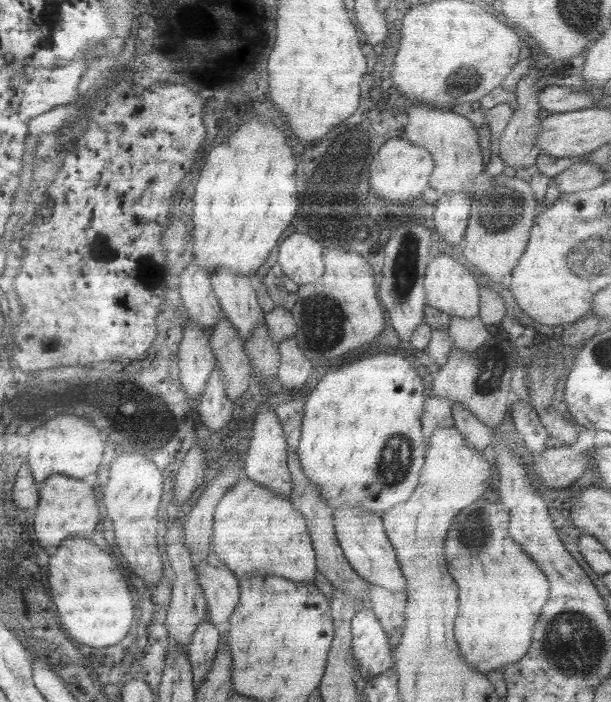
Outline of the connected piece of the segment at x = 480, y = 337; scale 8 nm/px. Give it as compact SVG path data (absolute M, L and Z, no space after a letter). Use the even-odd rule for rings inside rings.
M478 316L467 319L451 317L447 328L452 350L467 351L469 354L480 350L481 345L492 334L492 330L483 325Z

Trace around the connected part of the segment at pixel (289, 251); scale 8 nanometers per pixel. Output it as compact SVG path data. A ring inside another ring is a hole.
M289 234L279 241L277 251L281 272L298 287L316 282L323 274L321 246L307 234Z

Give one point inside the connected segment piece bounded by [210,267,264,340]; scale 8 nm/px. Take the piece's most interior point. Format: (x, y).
(235, 294)

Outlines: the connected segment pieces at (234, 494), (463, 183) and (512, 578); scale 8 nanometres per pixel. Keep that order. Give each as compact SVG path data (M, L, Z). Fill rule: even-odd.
M240 477L232 487L219 499L212 514L212 530L210 536L210 552L231 568L237 578L245 576L271 575L287 578L291 582L307 582L315 584L315 560L311 541L305 528L305 519L292 505L290 499L279 497L275 491Z
M409 106L403 140L427 150L433 159L433 170L428 186L441 192L463 191L472 194L473 181L484 170L484 159L479 150L477 130L460 114L451 110L431 110L427 106Z
M479 498L457 511L443 544L446 567L459 588L459 608L452 628L454 639L463 661L481 674L511 665L527 652L531 628L549 590L547 578L535 561L509 537L507 526L506 509ZM457 526L461 538L465 534L463 546L457 538Z

